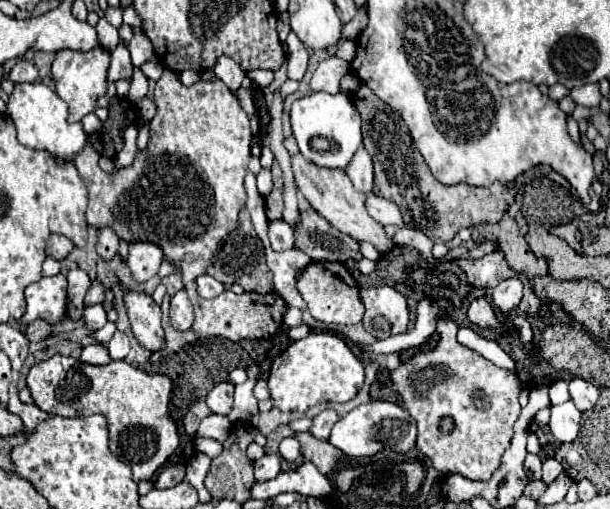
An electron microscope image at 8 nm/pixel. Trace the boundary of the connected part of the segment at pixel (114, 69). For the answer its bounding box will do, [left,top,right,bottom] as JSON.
[108,46,132,82]

